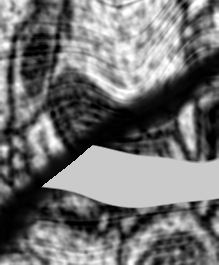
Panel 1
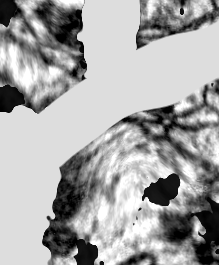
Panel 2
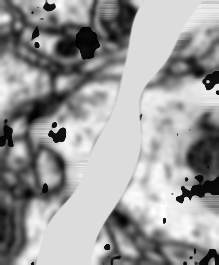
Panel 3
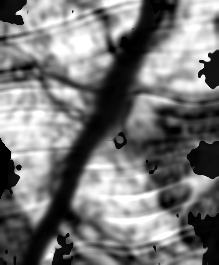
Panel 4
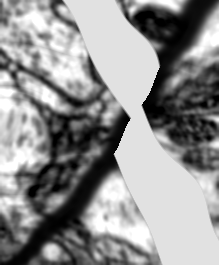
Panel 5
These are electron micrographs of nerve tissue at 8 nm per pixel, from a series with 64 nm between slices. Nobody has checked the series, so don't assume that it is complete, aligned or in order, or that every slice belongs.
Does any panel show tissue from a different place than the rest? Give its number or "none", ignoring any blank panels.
1

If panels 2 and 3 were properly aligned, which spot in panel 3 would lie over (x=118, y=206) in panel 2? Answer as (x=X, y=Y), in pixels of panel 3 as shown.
(x=141, y=174)

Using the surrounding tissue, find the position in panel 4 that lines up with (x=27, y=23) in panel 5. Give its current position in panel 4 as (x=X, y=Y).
(x=46, y=22)

